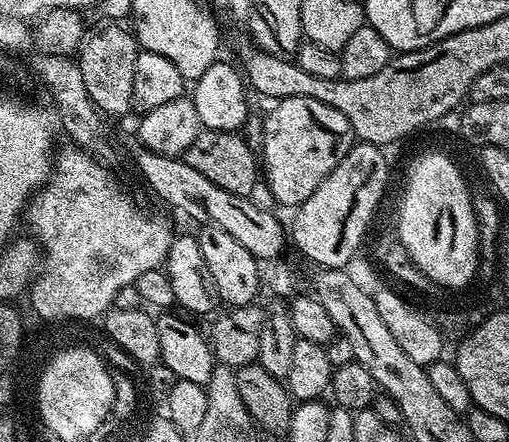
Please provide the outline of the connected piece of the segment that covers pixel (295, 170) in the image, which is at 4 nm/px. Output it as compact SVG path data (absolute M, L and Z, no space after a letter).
M305 96L281 98L267 114L263 122L263 154L261 150L261 174L267 178L267 190L283 206L297 208L337 168L337 164L351 151L357 139L349 120L321 104L321 100L309 100Z

